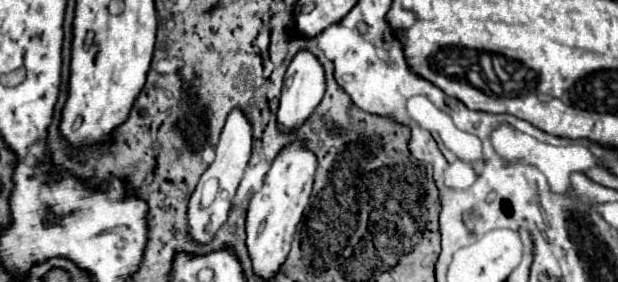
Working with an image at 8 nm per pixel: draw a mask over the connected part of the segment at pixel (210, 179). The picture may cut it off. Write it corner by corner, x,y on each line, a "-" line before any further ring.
233,110
225,122
225,128
221,132
221,138
215,146
215,160
211,166
203,172
195,192
189,198
189,210
187,210
187,226
189,226
189,238
193,244
209,244
221,224
229,216
231,200
237,192
237,186
243,178
245,166
251,158
251,124
247,122
245,114
241,110

